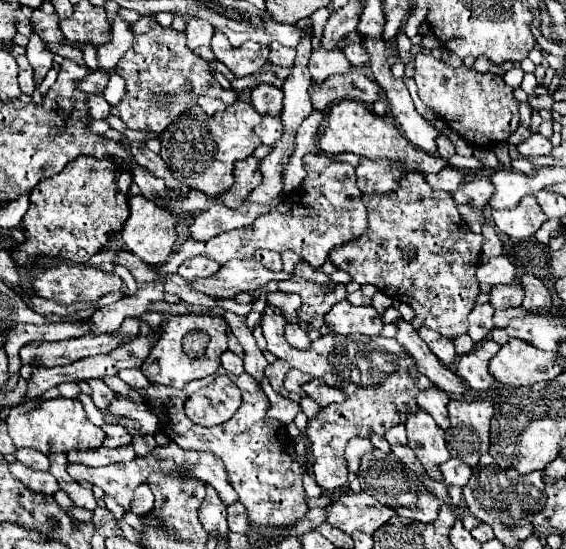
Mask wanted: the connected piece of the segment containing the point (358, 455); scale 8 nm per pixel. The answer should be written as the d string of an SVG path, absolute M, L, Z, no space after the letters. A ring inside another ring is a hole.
M352 438L352 442L348 442L346 446L346 462L348 462L348 472L350 474L356 474L358 466L360 466L360 460L362 460L362 454L372 450L372 442L370 440L358 440L358 438Z

